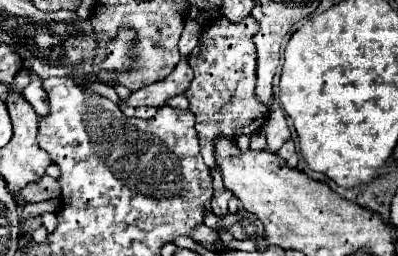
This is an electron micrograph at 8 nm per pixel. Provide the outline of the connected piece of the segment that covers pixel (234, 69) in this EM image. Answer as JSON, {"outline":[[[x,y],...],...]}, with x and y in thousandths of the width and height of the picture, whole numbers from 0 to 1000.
{"outline":[[[555,63],[540,94],[510,117],[495,188],[475,219],[475,250],[490,273],[490,305],[480,313],[480,336],[465,359],[465,375],[475,391],[475,430],[495,461],[490,500],[505,555],[505,609],[515,641],[530,656],[530,688],[535,688],[530,820],[545,844],[565,844],[575,828],[570,797],[585,773],[585,750],[565,734],[555,664],[545,656],[540,547],[545,539],[595,547],[611,523],[636,531],[641,516],[656,508],[676,445],[671,414],[641,367],[646,203],[641,203],[641,172],[631,164],[631,141],[646,133],[646,117],[651,102],[636,78],[636,63],[611,70],[601,94],[575,86],[565,63]]]}

